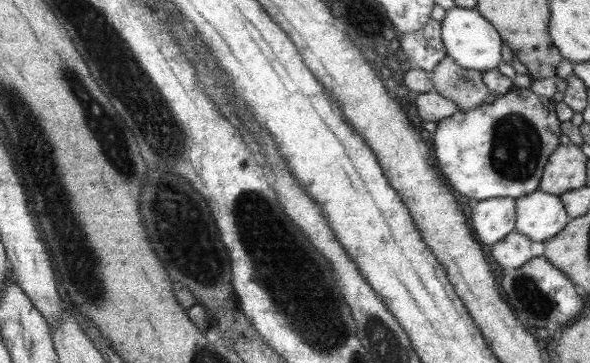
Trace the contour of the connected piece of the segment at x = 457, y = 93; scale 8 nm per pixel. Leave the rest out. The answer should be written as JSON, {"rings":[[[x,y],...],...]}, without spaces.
{"rings":[[[444,56],[430,75],[432,89],[444,99],[452,100],[459,111],[476,109],[489,94],[480,71],[460,67],[451,57]]]}

